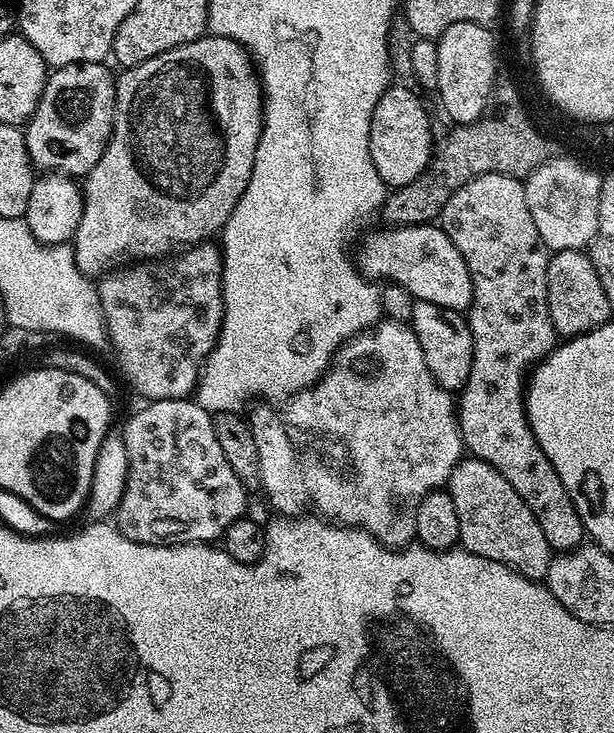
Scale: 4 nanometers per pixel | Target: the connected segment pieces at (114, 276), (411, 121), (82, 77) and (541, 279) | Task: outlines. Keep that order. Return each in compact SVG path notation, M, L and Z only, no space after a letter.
M201 242L191 245L167 258L156 258L151 262L132 262L127 266L117 267L109 271L99 281L98 291L100 293L100 312L104 316L104 329L108 331L108 344L116 351L116 360L128 379L128 384L140 396L145 396L145 401L153 400L182 400L191 397L196 391L196 385L200 382L200 373L208 355L214 350L216 339L222 326L224 317L224 295L222 294L222 274L224 273L224 258L219 247L216 248L212 242Z
M389 86L378 98L378 106L374 106L374 114L370 122L370 158L374 158L374 170L378 170L378 178L389 188L406 186L418 175L422 175L434 153L434 141L427 121L426 110L419 95L412 93L408 86Z
M86 62L67 64L49 71L48 80L42 90L42 98L23 129L26 150L32 160L33 169L44 174L59 174L73 178L83 178L90 170L94 170L108 145L116 113L116 76L107 68L108 66L104 62L98 64Z
M482 173L460 189L454 190L445 208L438 217L439 227L443 228L450 242L458 246L458 254L466 262L472 279L472 304L466 319L472 331L472 365L470 378L458 396L458 419L460 437L464 439L465 449L473 457L488 463L506 478L518 492L522 501L533 512L542 532L546 536L551 551L556 554L571 552L573 548L585 543L586 533L574 502L562 486L562 478L550 466L550 458L534 438L532 427L528 425L528 413L524 411L526 381L533 368L552 353L558 343L554 326L550 322L548 309L548 257L538 226L530 218L530 206L526 206L524 180L508 177L506 174Z

